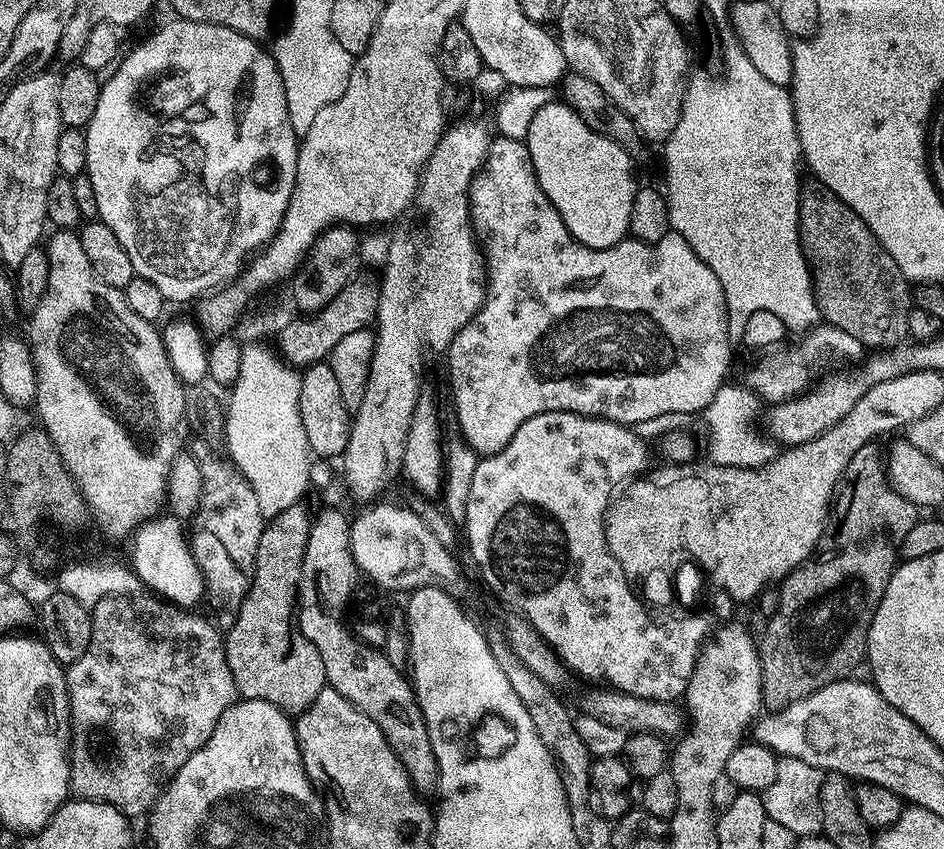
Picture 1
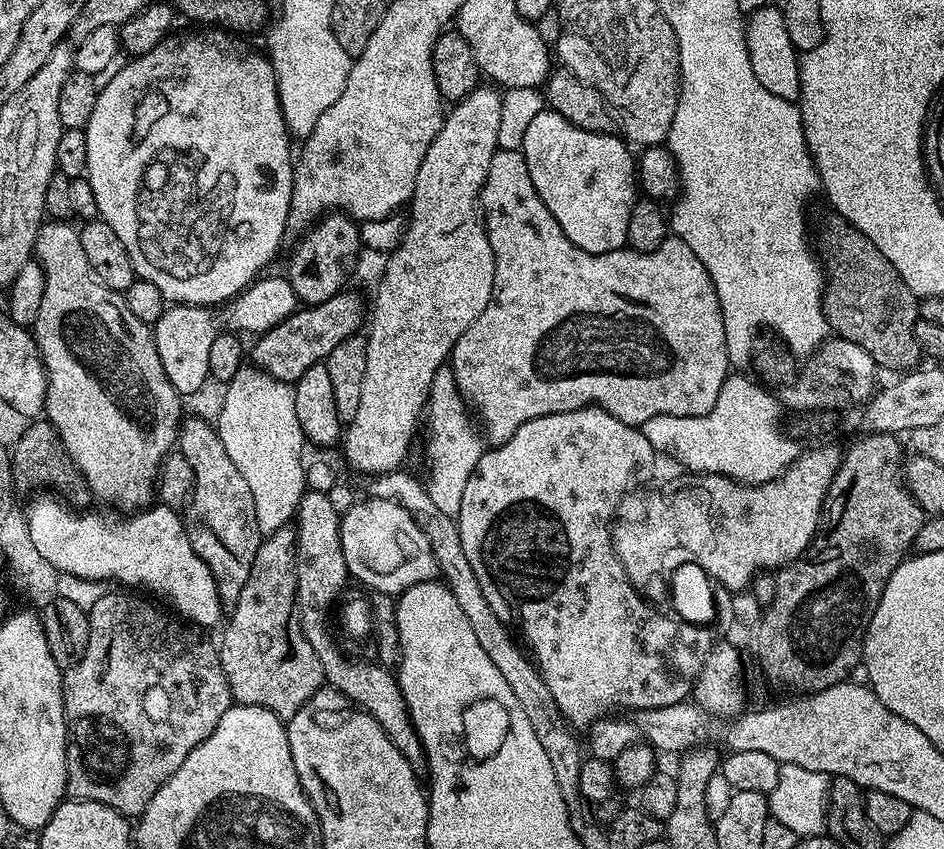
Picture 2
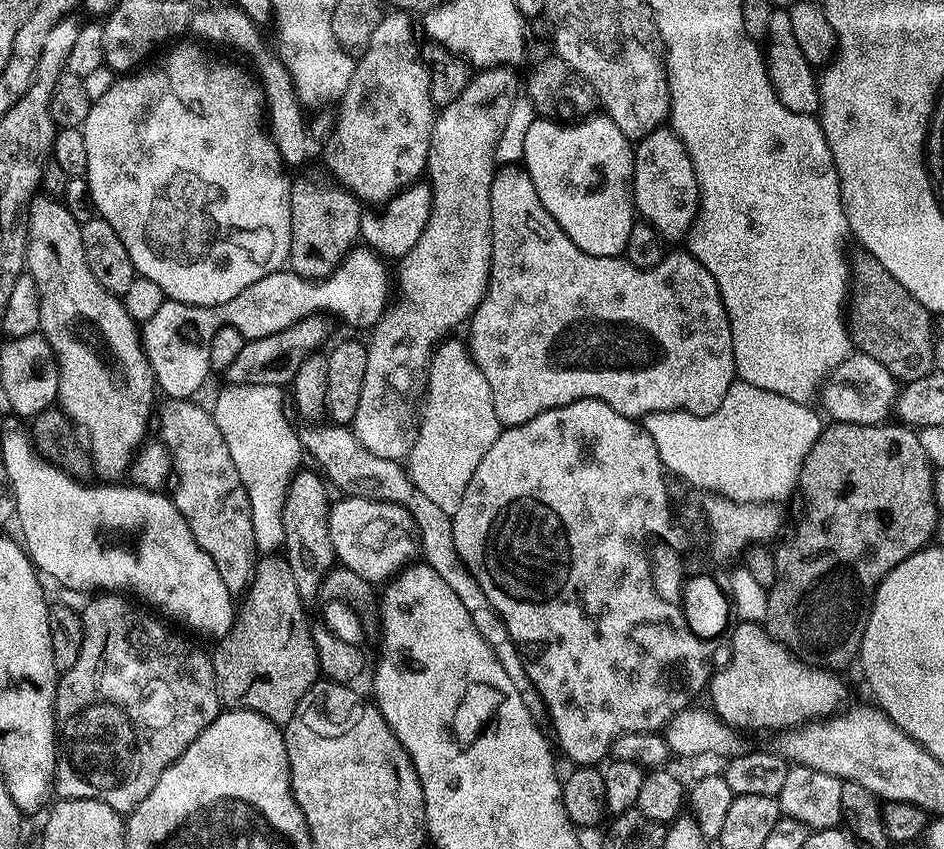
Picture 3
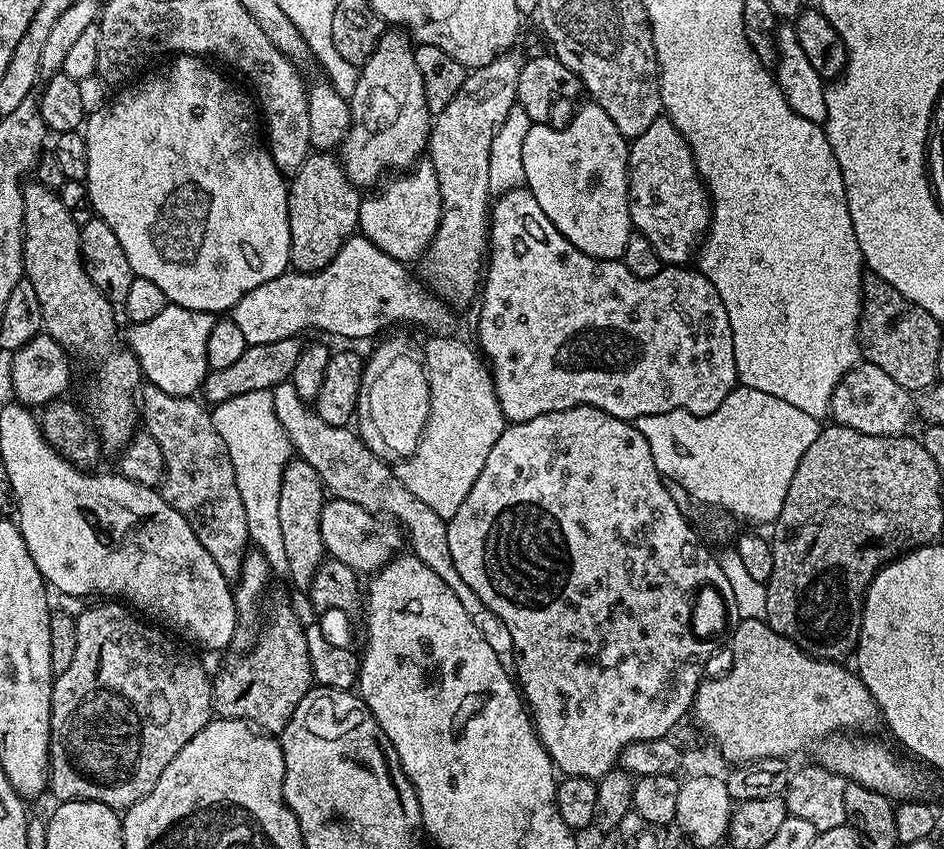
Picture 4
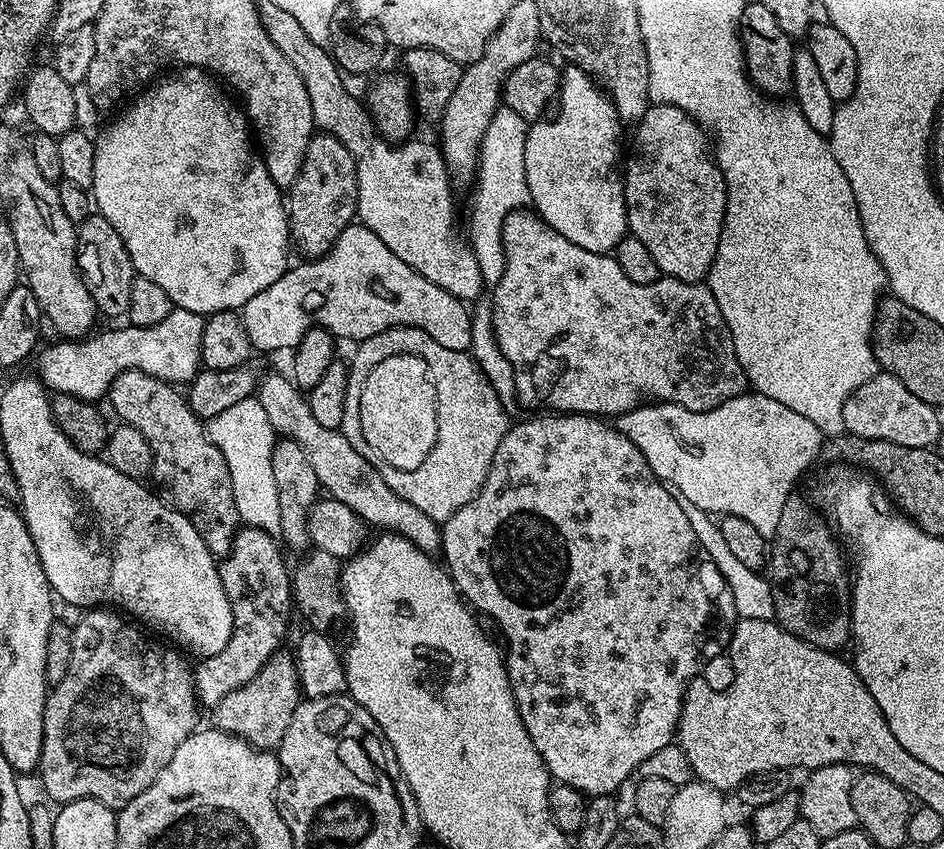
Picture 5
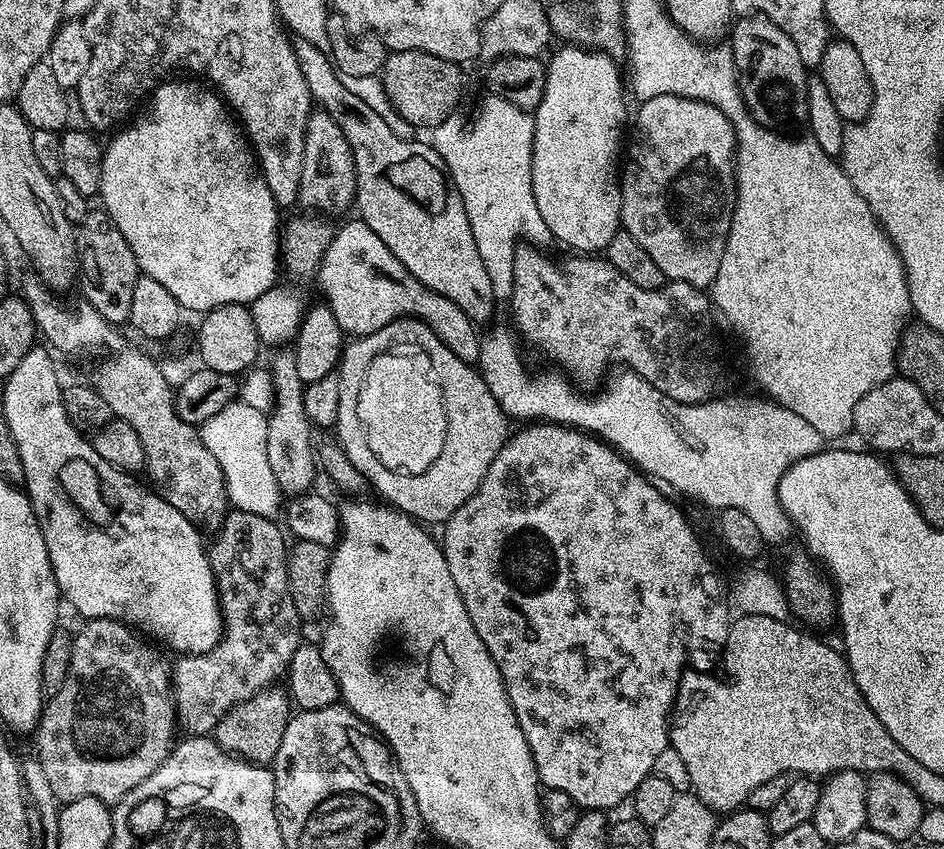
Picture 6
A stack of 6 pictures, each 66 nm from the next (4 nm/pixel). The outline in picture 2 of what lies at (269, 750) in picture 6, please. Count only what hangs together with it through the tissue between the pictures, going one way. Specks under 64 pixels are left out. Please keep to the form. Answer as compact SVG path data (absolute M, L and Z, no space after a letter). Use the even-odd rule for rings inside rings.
M285 526L261 539L250 578L218 639L222 670L233 699L270 709L283 720L293 717L325 683L322 662L300 628L296 594L296 530Z

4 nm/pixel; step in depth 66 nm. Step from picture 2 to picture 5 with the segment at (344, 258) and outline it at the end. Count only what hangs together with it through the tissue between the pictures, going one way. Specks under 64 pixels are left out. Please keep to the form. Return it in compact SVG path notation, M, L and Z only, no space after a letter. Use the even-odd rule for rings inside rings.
M328 132L313 135L310 146L306 146L306 158L302 162L302 170L286 196L290 240L295 251L297 248L304 258L319 258L326 255L335 246L342 230L346 230L346 226L357 219L357 198L356 160L350 154L350 150L346 150L346 146Z

